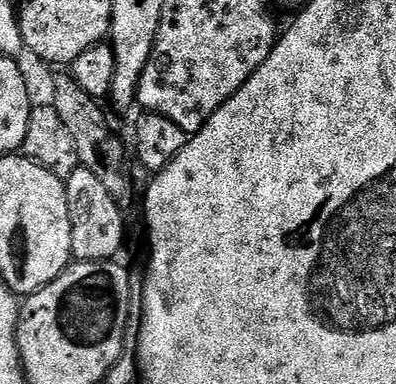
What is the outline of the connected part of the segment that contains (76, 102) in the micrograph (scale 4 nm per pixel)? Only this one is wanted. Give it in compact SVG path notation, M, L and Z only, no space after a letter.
M59 72L55 78L55 99L53 105L57 116L61 116L61 120L65 120L65 128L69 128L69 133L73 136L73 144L77 144L77 156L79 157L79 165L89 168L89 172L93 172L93 176L97 176L97 180L101 180L101 184L109 192L109 196L113 196L113 200L117 205L124 208L130 207L131 202L131 178L127 175L127 154L129 158L129 150L123 147L123 142L103 123L103 114L99 111L100 103L96 99L90 98L82 88L77 85L74 77L67 72Z

